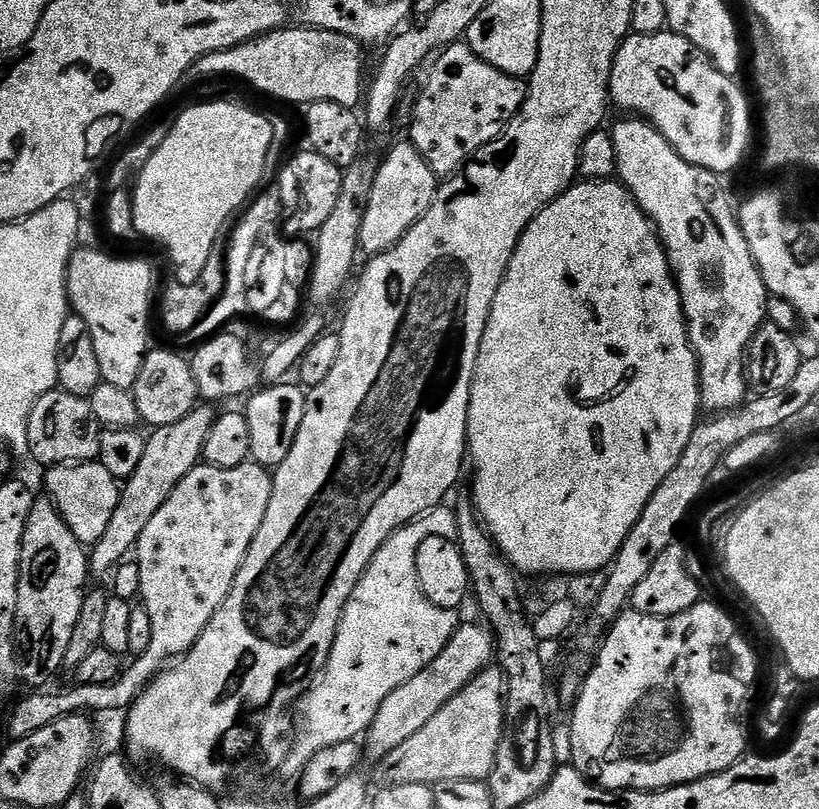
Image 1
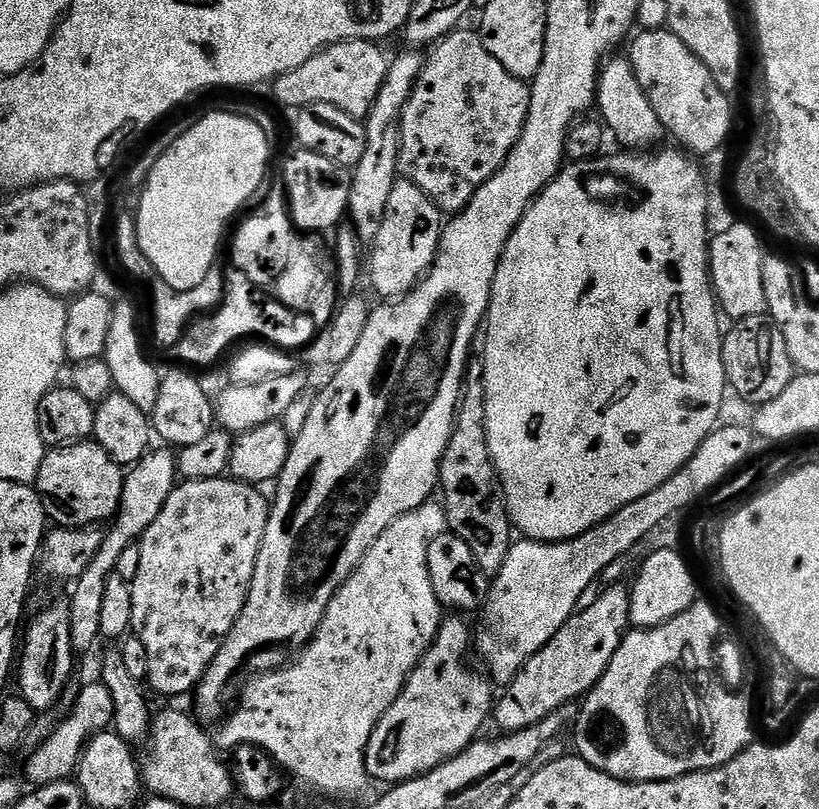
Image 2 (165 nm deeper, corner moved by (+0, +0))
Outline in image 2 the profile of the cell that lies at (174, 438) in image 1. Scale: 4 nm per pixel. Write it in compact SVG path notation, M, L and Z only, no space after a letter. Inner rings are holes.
M149 450L139 464L125 475L120 510L111 521L112 529L107 529L94 562L90 562L88 569L71 585L72 597L67 597L66 603L70 610L70 642L73 653L88 652L95 646L96 640L101 639L101 611L106 582L114 575L118 566L118 558L122 558L122 554L126 554L126 550L133 547L146 529L152 525L154 518L162 514L162 506L166 506L166 498L170 498L170 494L177 486L177 457L171 451L168 451L169 453L156 451Z

